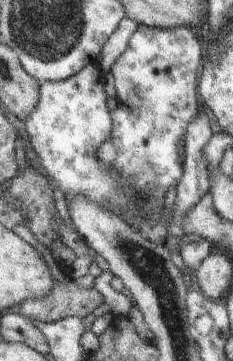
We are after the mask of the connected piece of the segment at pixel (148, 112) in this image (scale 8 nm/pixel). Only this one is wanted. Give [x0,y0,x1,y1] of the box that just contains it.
[98,25,204,225]

